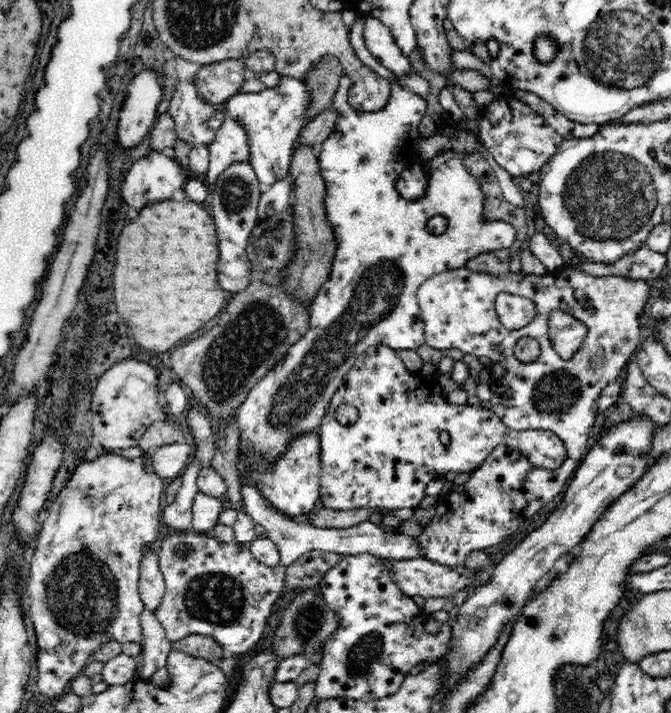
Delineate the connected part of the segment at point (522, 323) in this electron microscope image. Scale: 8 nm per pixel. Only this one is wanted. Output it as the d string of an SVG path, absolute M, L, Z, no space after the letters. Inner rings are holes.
M501 293L495 301L495 310L500 323L511 330L525 328L535 322L536 304L525 297Z

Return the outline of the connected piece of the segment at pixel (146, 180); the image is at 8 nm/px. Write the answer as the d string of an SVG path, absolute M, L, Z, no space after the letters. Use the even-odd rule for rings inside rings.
M152 149L145 157L132 164L132 168L128 170L128 174L122 182L122 200L132 208L142 210L148 204L172 198L173 192L182 190L190 177L188 169L181 167L174 157L170 158L162 152Z

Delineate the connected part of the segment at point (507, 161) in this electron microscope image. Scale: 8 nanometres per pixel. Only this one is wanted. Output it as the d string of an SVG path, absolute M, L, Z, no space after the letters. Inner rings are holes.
M516 98L492 101L481 108L479 138L485 150L513 177L540 172L552 158L565 138L558 134L544 118Z

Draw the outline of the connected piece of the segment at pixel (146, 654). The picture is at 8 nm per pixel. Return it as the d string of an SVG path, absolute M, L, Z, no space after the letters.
M144 609L140 613L142 627L141 645L143 652L140 655L140 678L148 681L158 668L167 666L168 653L173 650L172 642L167 639L162 623L156 615Z

